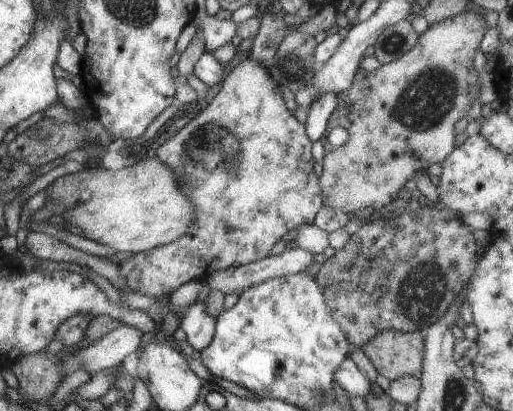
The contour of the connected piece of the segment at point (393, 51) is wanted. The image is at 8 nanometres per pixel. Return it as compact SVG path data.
M401 19L394 25L388 26L373 43L374 58L380 65L400 59L416 44L418 34L414 32L408 20Z

